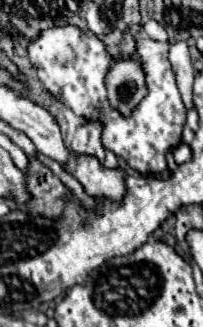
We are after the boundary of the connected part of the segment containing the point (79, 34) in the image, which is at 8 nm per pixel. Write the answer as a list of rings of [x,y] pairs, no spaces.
[[[75,25],[51,27],[39,33],[35,41],[29,41],[27,53],[29,61],[35,67],[39,81],[45,85],[51,95],[67,105],[75,115],[97,121],[103,127],[101,143],[107,151],[113,151],[119,159],[127,163],[133,171],[141,175],[157,175],[167,169],[165,155],[181,143],[181,131],[185,125],[187,109],[181,101],[181,93],[175,83],[175,73],[167,59],[169,43],[153,41],[149,37],[139,37],[135,41],[133,59],[141,63],[147,81],[147,97],[131,111],[129,117],[123,117],[107,101],[105,75],[107,69],[115,63],[115,57],[107,53],[107,47],[93,33],[85,33]]]

